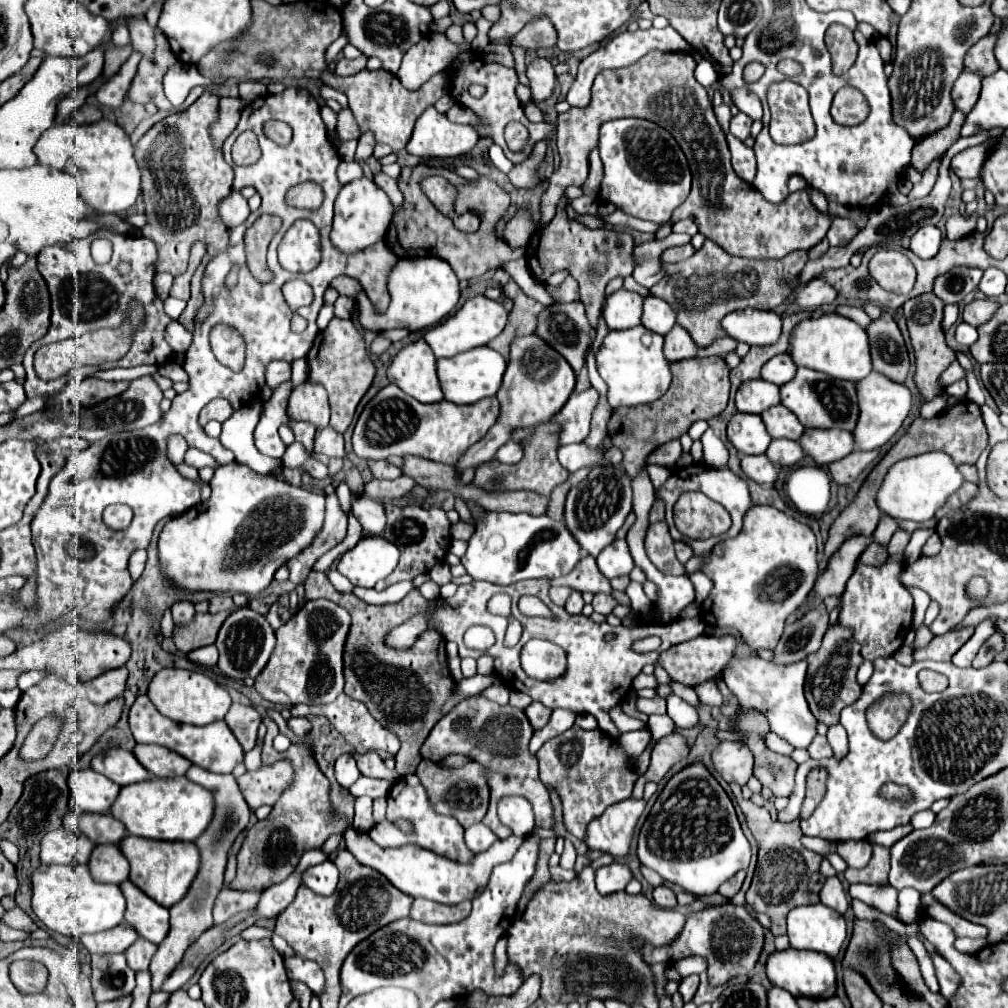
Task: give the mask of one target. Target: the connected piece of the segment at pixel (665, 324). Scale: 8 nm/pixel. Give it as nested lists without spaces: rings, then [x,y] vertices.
[[[647,295],[643,299],[643,315],[641,315],[641,323],[659,335],[665,335],[671,331],[671,327],[675,325],[675,311],[671,309],[671,305],[659,297]]]

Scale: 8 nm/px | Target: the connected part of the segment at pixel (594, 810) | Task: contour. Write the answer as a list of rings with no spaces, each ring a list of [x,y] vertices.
[[[577,725],[567,729],[563,735],[547,741],[537,753],[539,777],[545,787],[553,789],[563,803],[563,819],[569,833],[577,839],[587,837],[587,825],[597,819],[609,805],[631,797],[637,773],[629,757],[625,755],[617,739],[607,737],[601,729],[585,731]]]

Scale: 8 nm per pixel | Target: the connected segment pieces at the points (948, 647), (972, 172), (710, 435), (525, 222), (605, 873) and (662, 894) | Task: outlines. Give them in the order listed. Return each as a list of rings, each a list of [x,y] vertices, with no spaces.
[[[961,629],[961,631],[947,631],[945,635],[933,637],[933,641],[915,651],[915,661],[951,661],[951,657],[969,641],[969,637],[973,635],[973,629]]]
[[[985,141],[977,147],[969,147],[961,153],[957,153],[951,163],[949,163],[949,169],[959,177],[959,179],[973,179],[979,175],[979,169],[983,165],[983,157],[987,155],[987,149],[991,149],[991,141]]]
[[[709,427],[703,437],[701,437],[701,443],[703,443],[703,461],[709,465],[709,467],[725,467],[727,465],[727,459],[729,459],[729,453],[723,445],[723,441],[715,435],[715,431]]]
[[[519,209],[519,213],[507,223],[503,239],[511,247],[527,247],[533,231],[535,231],[535,223],[531,221],[529,211],[527,209]]]
[[[611,863],[611,865],[599,867],[595,871],[595,883],[597,883],[597,891],[601,895],[623,891],[629,881],[631,881],[631,871],[619,863]]]
[[[665,885],[655,887],[655,891],[653,891],[653,899],[655,899],[655,903],[657,903],[659,907],[665,907],[665,909],[673,909],[673,907],[677,905],[677,897],[675,897],[675,893],[673,893],[669,887],[665,887]]]

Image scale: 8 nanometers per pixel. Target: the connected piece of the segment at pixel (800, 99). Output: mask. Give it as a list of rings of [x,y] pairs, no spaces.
[[[781,81],[769,87],[771,139],[777,143],[805,143],[815,135],[815,123],[809,111],[807,91],[793,83]]]

